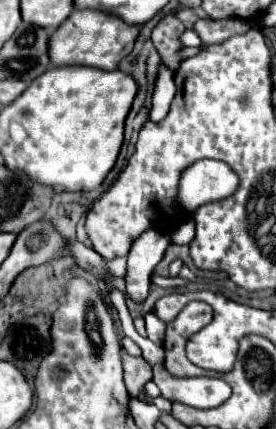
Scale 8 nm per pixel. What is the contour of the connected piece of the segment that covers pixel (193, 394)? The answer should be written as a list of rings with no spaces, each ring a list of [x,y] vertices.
[[[163,365],[153,367],[153,381],[169,401],[181,401],[193,407],[217,407],[229,395],[231,387],[217,377],[185,377],[175,379],[165,373]]]

